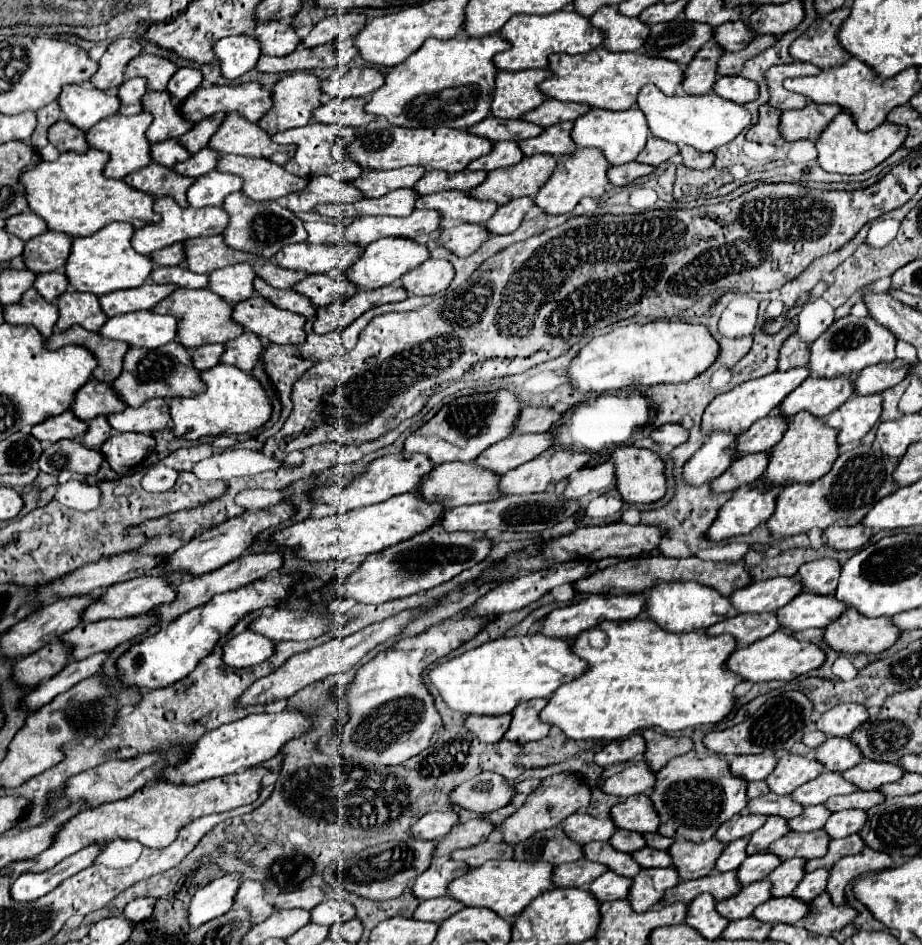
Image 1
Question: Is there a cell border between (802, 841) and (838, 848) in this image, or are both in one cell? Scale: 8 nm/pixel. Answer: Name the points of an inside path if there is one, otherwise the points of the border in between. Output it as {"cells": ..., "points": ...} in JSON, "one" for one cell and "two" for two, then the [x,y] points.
{"cells":"two","points":[[808,861],[815,858],[821,858],[821,856],[825,856],[827,850],[829,849],[830,841],[832,839]]}

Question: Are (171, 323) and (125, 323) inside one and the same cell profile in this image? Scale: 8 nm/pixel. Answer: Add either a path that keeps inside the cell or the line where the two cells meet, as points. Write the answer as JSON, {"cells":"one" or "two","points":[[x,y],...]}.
{"cells":"one","points":[[148,326]]}

